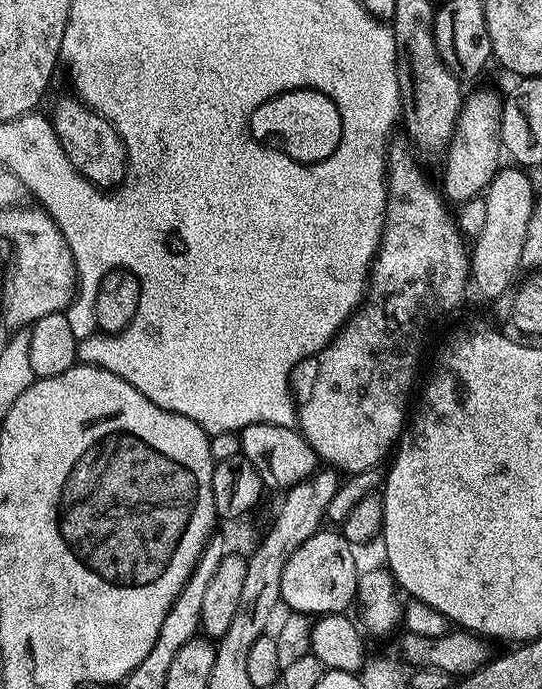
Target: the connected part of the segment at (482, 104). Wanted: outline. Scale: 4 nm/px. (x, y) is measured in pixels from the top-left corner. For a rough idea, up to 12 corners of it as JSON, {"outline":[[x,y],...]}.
{"outline":[[476,92],[446,149],[442,196],[479,197],[502,161],[499,97]]}

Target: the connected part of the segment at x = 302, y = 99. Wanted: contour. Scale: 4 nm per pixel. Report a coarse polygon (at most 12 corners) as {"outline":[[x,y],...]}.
{"outline":[[295,88],[262,102],[248,129],[300,164],[334,154],[342,114]]}

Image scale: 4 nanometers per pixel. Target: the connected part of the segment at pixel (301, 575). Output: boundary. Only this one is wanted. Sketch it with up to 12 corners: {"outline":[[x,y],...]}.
{"outline":[[315,532],[282,570],[285,609],[312,618],[356,600],[353,545]]}

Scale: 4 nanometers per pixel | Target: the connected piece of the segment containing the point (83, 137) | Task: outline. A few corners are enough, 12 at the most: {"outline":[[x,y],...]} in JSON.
{"outline":[[79,99],[51,113],[66,158],[115,190],[128,172],[120,135]]}

